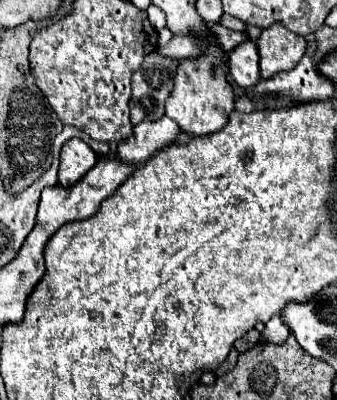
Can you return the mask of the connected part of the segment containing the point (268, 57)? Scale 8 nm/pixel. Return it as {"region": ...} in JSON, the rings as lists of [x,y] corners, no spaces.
{"region":[[[280,22],[264,28],[256,44],[260,52],[262,78],[272,78],[272,74],[282,70],[292,70],[306,54],[306,40],[290,30],[284,30]]]}

